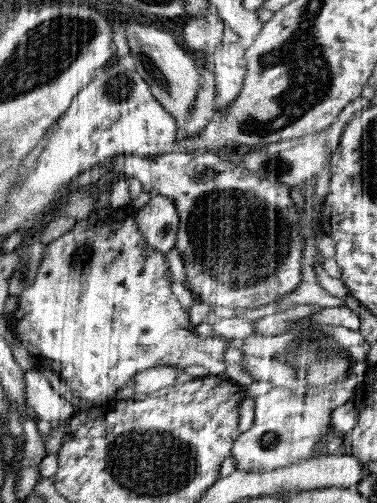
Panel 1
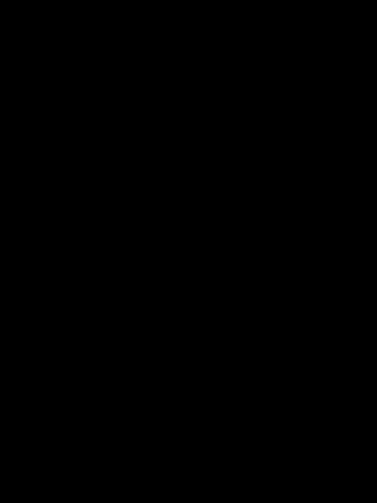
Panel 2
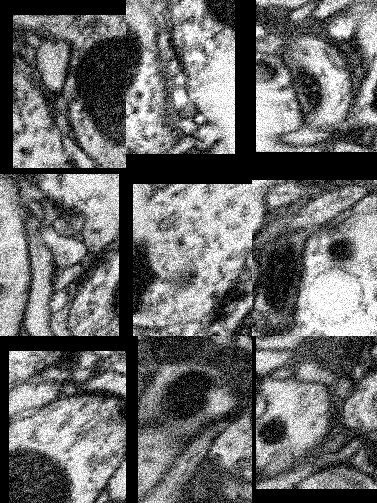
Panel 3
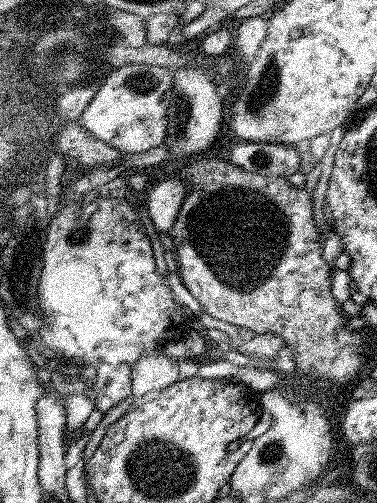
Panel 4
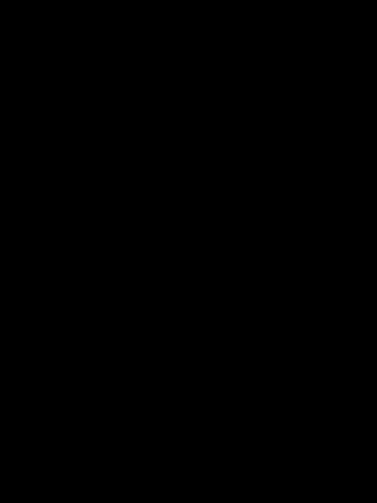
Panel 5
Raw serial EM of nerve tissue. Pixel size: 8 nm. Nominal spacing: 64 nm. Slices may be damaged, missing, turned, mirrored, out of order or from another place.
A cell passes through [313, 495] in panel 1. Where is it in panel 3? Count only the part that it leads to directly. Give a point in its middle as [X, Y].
[342, 480]

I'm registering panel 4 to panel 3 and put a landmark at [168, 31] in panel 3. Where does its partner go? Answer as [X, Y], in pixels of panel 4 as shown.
[323, 212]

